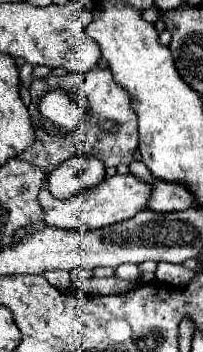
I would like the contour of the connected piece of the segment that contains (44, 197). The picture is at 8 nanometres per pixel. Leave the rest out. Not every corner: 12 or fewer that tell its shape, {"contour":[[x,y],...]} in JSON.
{"contour":[[116,173],[70,199],[42,189],[46,225],[86,233],[134,217],[150,183]]}

